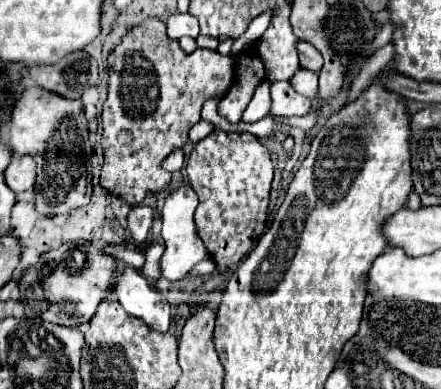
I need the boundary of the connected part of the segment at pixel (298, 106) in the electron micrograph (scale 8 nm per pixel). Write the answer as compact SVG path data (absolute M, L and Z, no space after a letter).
M286 80L270 84L270 96L272 96L270 114L274 116L304 116L312 108L312 100L298 94Z

